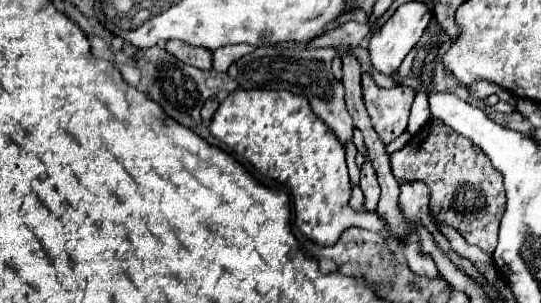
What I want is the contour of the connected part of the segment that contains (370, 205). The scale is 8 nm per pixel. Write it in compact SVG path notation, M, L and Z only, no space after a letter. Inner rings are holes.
M369 158L365 160L365 164L361 168L359 188L365 194L365 210L367 212L375 212L377 210L377 202L379 202L379 186L377 186L377 176L375 176L375 170L373 170Z

